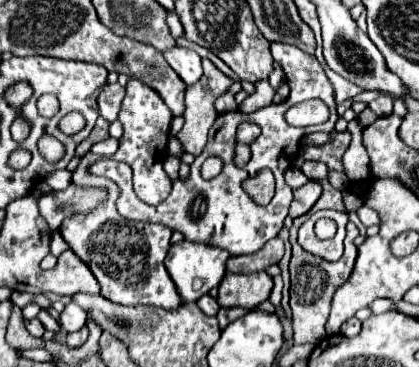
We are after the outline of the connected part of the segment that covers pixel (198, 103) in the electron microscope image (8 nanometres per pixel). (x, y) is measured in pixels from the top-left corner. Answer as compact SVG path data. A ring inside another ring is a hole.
M208 58L202 60L204 64L204 76L186 88L186 110L184 110L184 126L176 134L178 142L182 144L182 150L198 156L206 144L208 130L212 122L216 120L214 100L230 88L234 82L224 72L220 72Z

